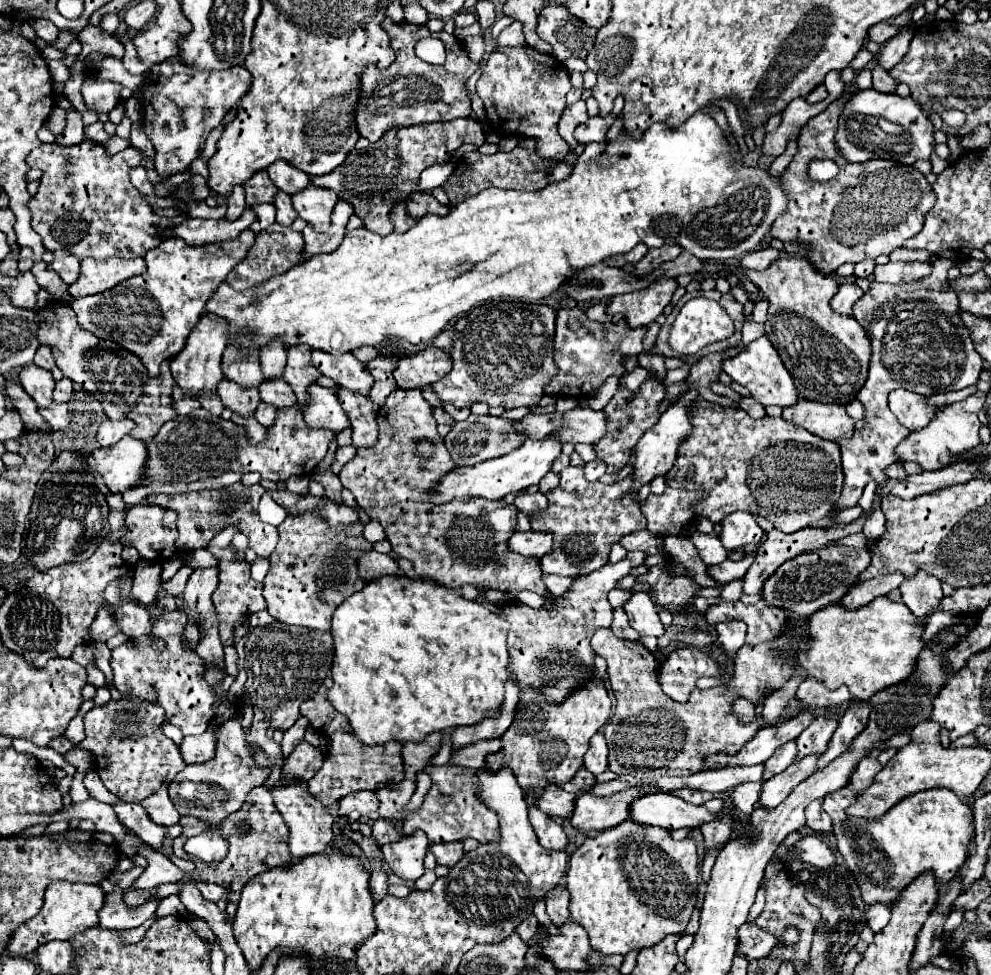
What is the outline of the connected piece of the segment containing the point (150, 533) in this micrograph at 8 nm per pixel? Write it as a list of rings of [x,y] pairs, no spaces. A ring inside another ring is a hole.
[[[142,504],[132,506],[126,514],[128,530],[124,534],[124,546],[134,546],[142,560],[162,562],[176,554],[176,546],[174,546],[174,540],[178,536],[176,520],[178,520],[178,514],[174,510],[166,510],[160,506],[142,506]]]

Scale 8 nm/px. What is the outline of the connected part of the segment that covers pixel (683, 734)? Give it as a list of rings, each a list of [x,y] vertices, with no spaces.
[[[602,628],[602,630],[596,630],[596,634],[592,636],[592,648],[608,664],[608,682],[610,682],[610,690],[616,698],[616,712],[614,712],[612,720],[604,726],[604,736],[606,736],[608,750],[610,750],[608,752],[610,770],[616,774],[636,774],[636,772],[646,772],[646,770],[658,770],[658,776],[688,776],[688,774],[696,774],[702,770],[704,756],[716,754],[716,752],[736,754],[748,740],[754,738],[754,734],[758,732],[758,724],[742,724],[732,714],[734,702],[738,698],[744,698],[744,700],[752,702],[754,706],[758,706],[762,698],[766,698],[770,692],[782,688],[796,670],[794,656],[798,652],[808,650],[808,642],[802,640],[796,646],[788,646],[788,648],[778,648],[772,642],[764,642],[758,646],[746,644],[744,648],[740,648],[740,652],[736,656],[732,680],[724,682],[718,688],[710,688],[704,692],[694,690],[690,696],[690,702],[686,702],[686,704],[674,702],[660,690],[658,668],[654,668],[654,664],[658,664],[658,660],[640,642],[616,638],[612,634],[612,630]]]

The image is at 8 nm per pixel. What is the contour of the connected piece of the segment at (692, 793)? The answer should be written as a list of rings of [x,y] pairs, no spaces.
[[[678,790],[676,792],[678,796],[682,796],[686,802],[690,802],[690,804],[704,804],[706,800],[710,800],[712,798],[712,794],[708,794],[708,792],[696,792],[696,790]]]

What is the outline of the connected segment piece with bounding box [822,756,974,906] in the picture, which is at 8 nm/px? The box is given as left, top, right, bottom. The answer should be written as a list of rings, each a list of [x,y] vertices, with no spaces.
[[[862,758],[850,782],[838,792],[828,794],[822,808],[832,818],[838,852],[844,856],[848,870],[852,870],[864,904],[872,906],[876,902],[884,902],[886,906],[894,906],[898,894],[924,872],[932,872],[938,886],[956,876],[968,858],[968,844],[974,838],[974,818],[972,810],[952,790],[944,788],[922,790],[908,796],[874,822],[848,816],[844,812],[846,806],[854,802],[858,792],[872,784],[878,770],[882,770],[882,766],[876,758]]]

